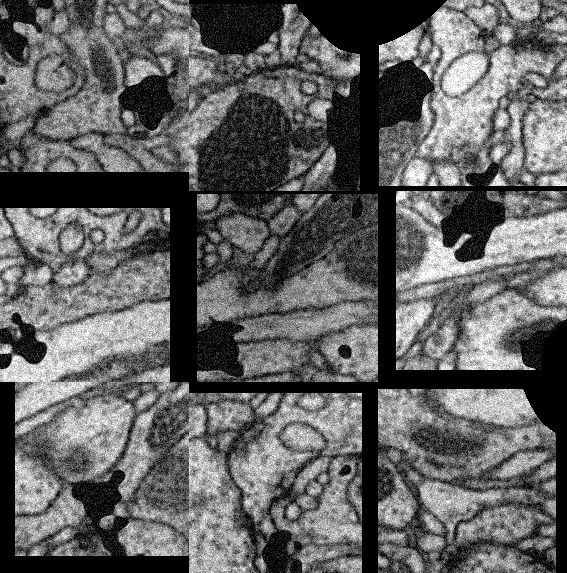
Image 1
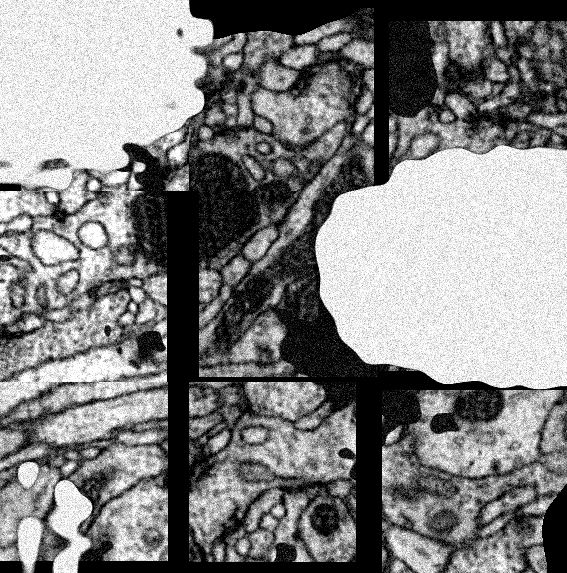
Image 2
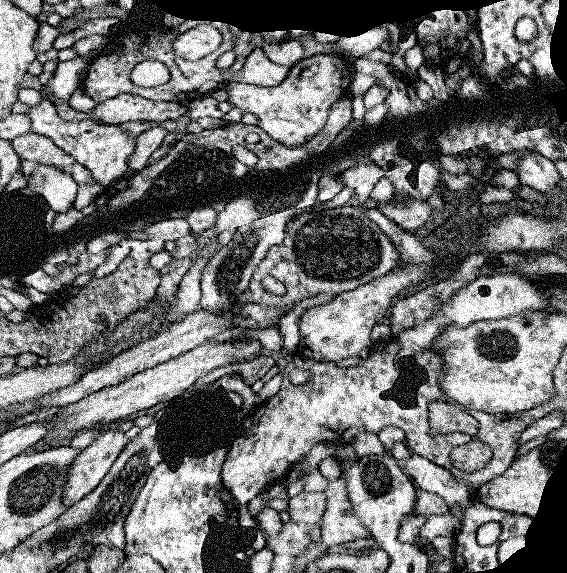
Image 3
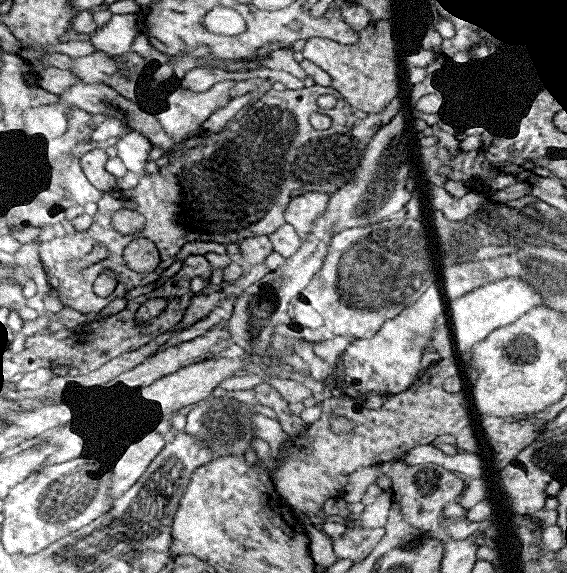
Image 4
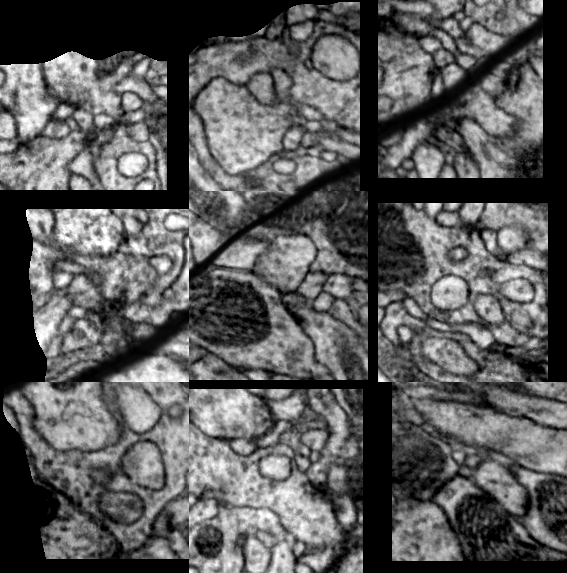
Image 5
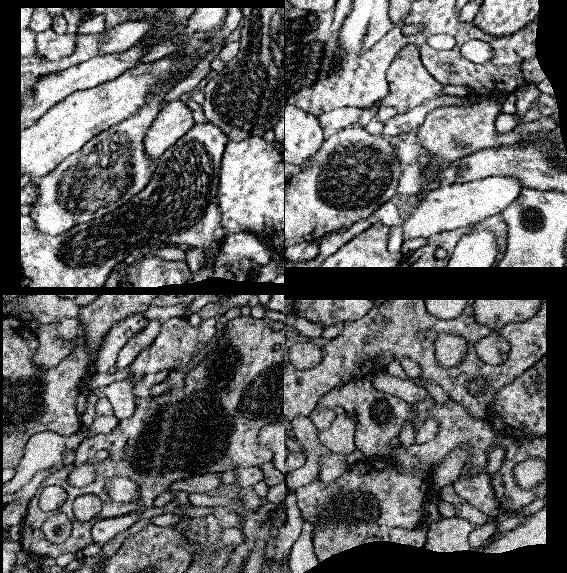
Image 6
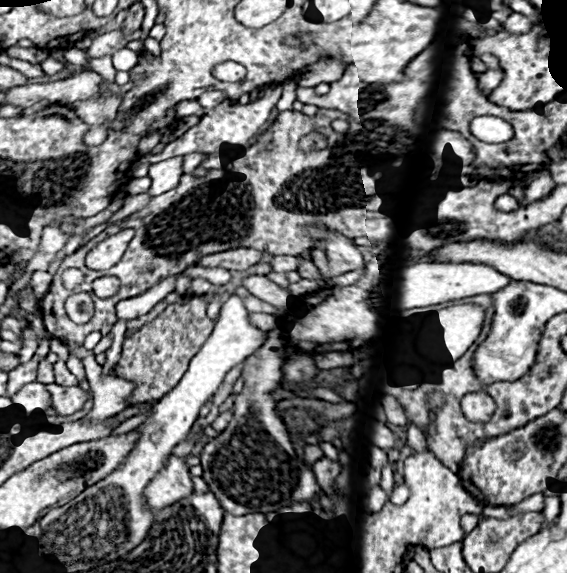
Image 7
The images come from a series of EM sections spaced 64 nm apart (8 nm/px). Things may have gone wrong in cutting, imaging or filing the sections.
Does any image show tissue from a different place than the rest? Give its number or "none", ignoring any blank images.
none

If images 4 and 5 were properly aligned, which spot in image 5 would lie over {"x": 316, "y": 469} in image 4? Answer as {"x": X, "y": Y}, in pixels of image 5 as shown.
{"x": 305, "y": 511}

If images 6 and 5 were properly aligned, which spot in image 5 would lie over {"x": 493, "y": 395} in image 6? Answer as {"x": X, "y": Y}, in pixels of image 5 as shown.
{"x": 113, "y": 521}

